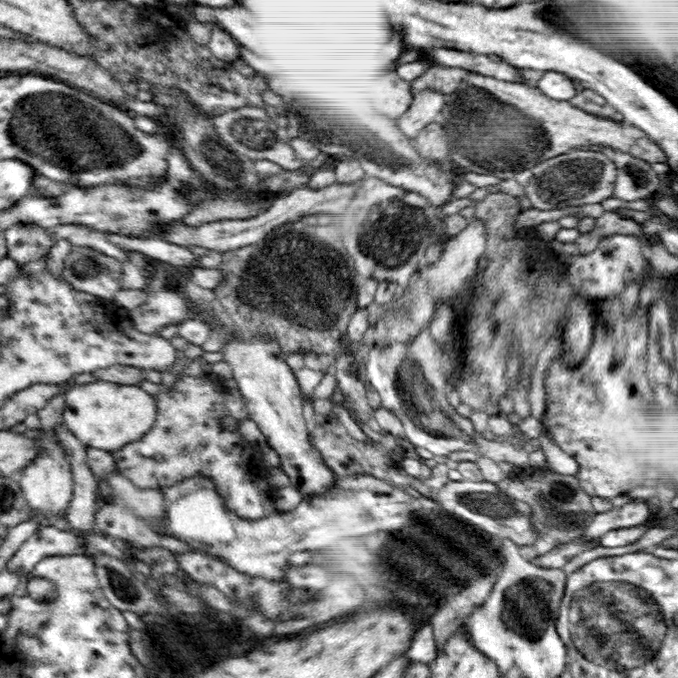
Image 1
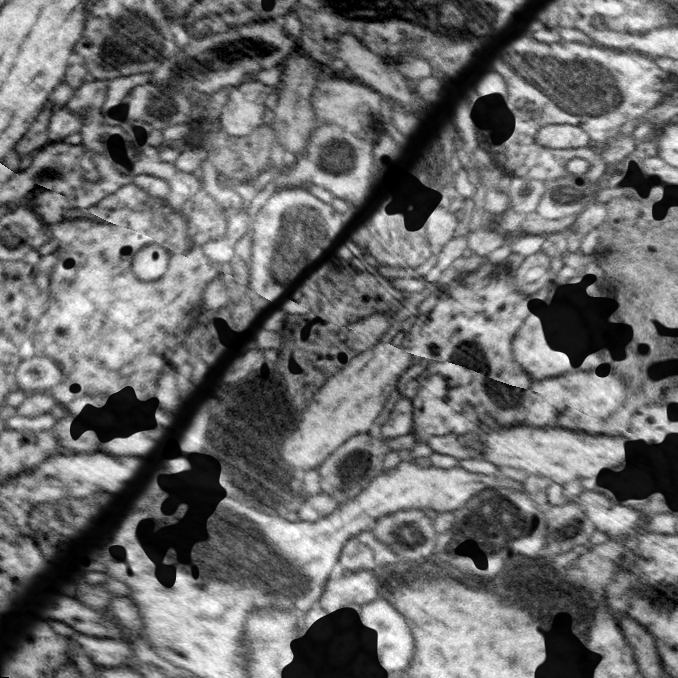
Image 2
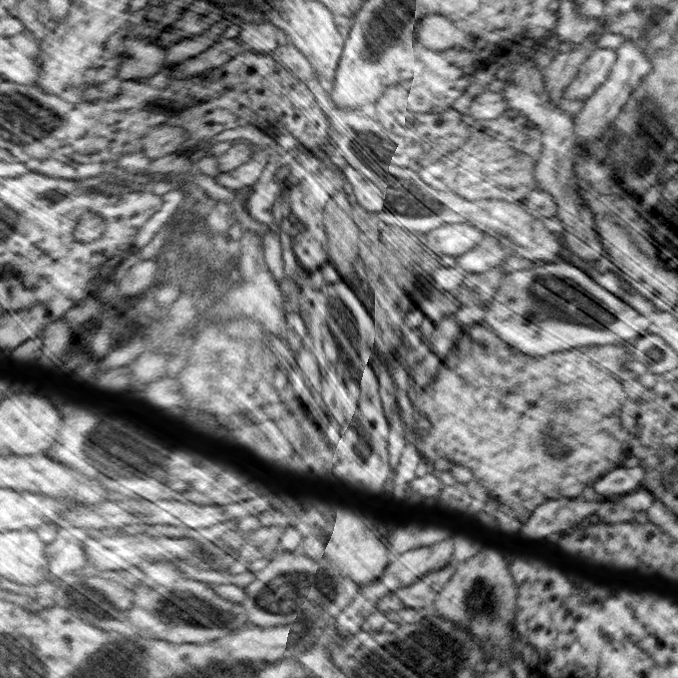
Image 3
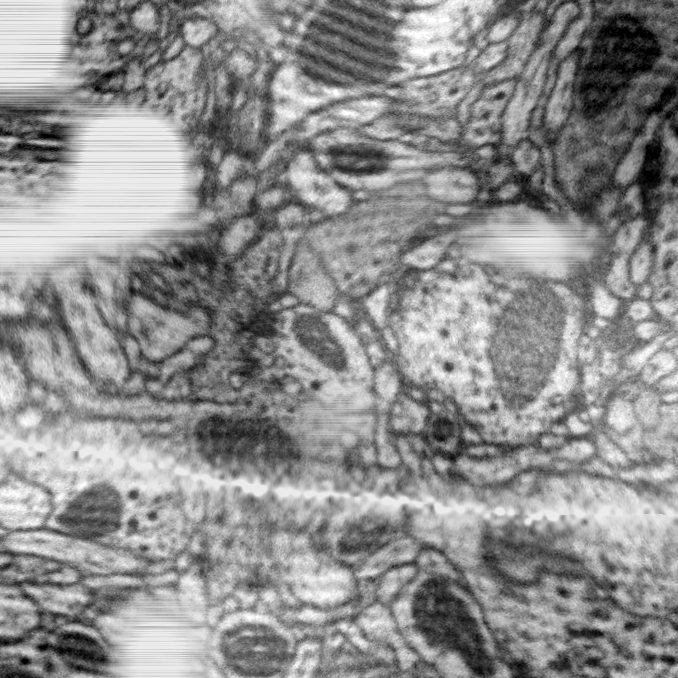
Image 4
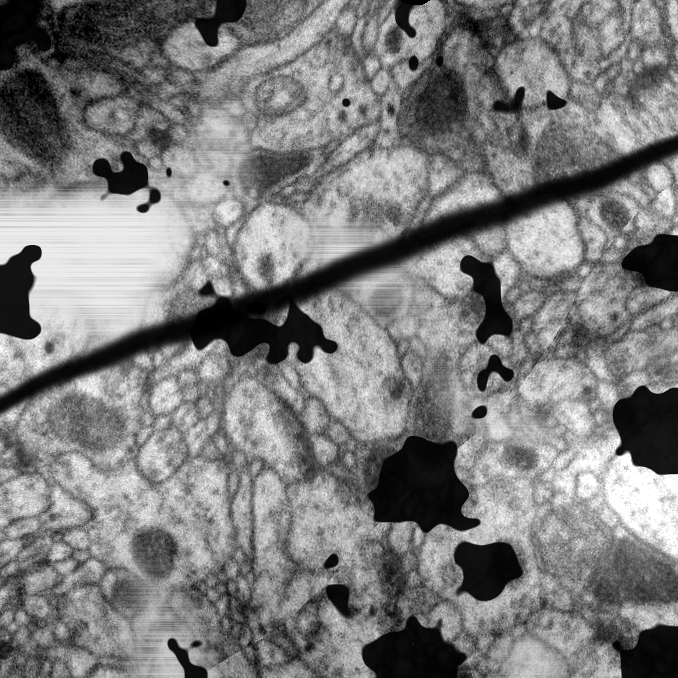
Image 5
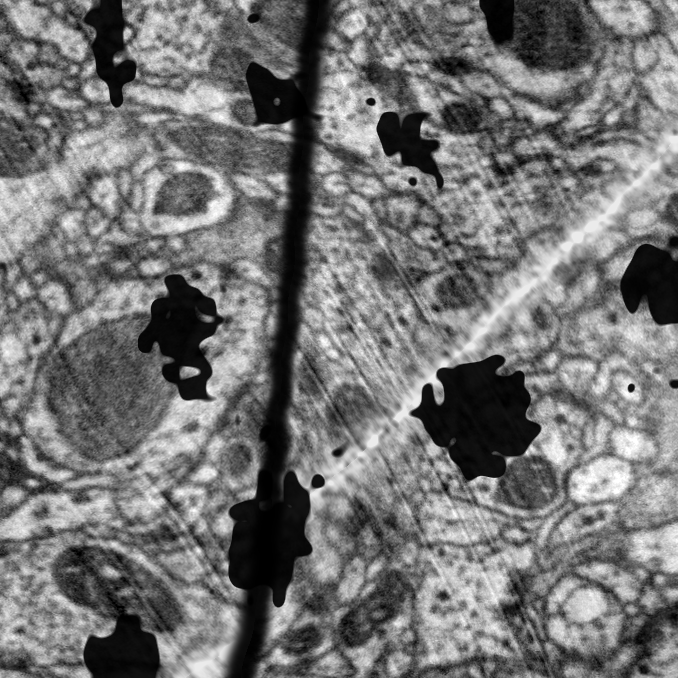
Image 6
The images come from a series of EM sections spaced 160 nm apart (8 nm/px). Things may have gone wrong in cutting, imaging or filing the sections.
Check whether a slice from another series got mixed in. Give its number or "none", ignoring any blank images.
5

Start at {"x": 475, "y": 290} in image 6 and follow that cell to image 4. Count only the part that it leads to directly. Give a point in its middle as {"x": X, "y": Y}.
{"x": 152, "y": 327}

